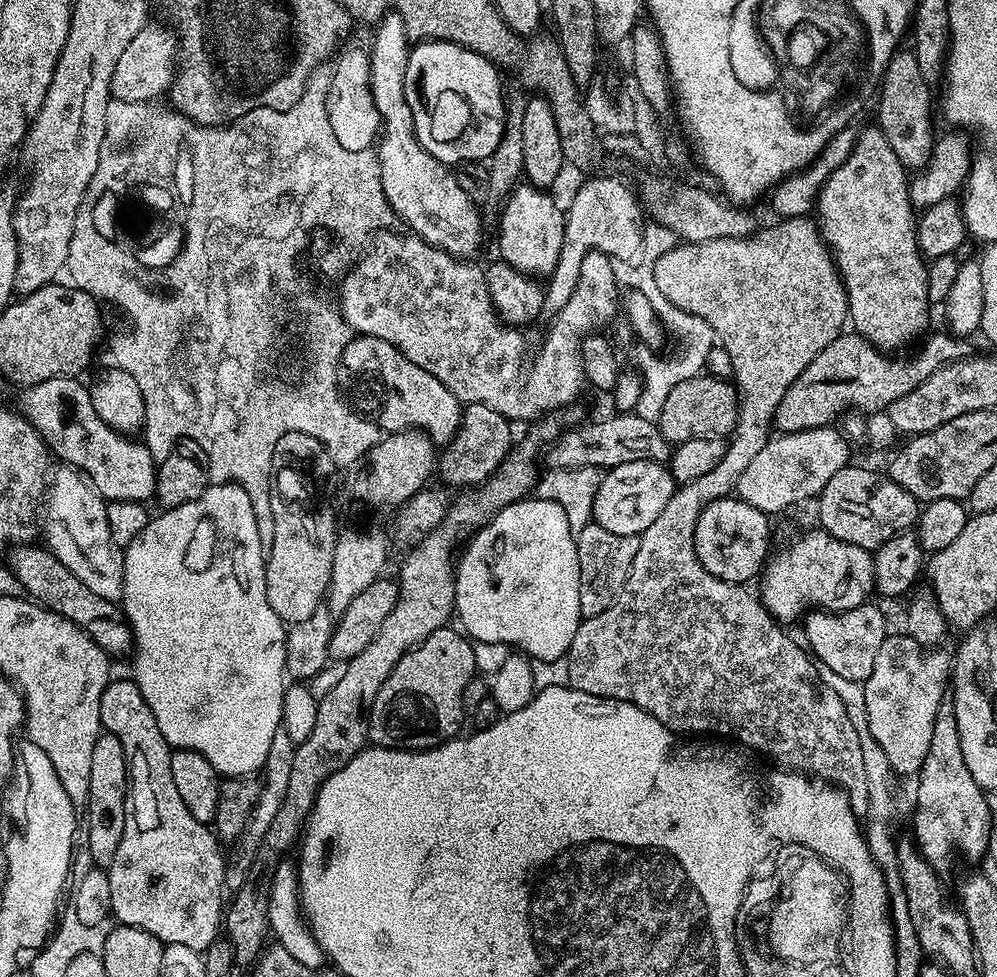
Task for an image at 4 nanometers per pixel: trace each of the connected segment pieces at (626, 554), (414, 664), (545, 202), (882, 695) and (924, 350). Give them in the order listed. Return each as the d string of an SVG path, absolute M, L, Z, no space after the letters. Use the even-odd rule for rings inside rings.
M595 522L588 525L580 532L575 533L576 549L578 550L578 602L580 603L581 617L597 616L610 606L622 594L626 586L626 578L630 578L630 566L634 566L634 554L638 554L640 545L639 536L623 536L612 534L604 530Z
M445 626L434 630L430 638L408 651L398 666L390 670L390 678L382 682L382 690L378 690L378 698L374 698L374 706L368 711L368 739L375 747L408 748L412 752L418 752L422 748L437 748L461 735L460 723L464 718L466 720L462 694L478 671L472 649L473 641L463 631L453 628Z
M521 182L516 185L500 212L500 256L505 264L514 266L528 276L547 278L554 266L558 266L558 254L562 254L565 209L556 205L551 191Z
M889 634L874 657L874 670L870 670L870 678L863 681L870 734L886 754L897 777L915 777L930 750L930 737L934 735L934 714L938 714L938 706L946 699L946 685L950 680L949 653L947 656L940 651L944 650L925 651L917 640L907 634Z
M944 330L930 336L916 346L921 348L911 349L912 356L904 356L908 354L889 355L887 351L874 347L859 332L845 331L834 338L834 342L830 342L830 346L826 346L826 350L822 350L822 354L818 354L814 362L802 370L802 374L798 374L798 378L794 378L790 390L786 390L782 402L778 402L776 407L775 431L783 434L826 428L839 421L849 410L860 414L887 413L891 404L898 402L902 394L910 394L914 386L922 386L922 382L926 382L934 370L944 364L967 360L973 355L974 348L968 345L971 343L967 339L953 336Z

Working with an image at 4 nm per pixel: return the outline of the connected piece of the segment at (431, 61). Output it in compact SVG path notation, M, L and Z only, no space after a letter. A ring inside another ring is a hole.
M426 40L409 51L406 102L413 114L418 142L438 162L459 166L464 161L487 161L494 154L498 142L502 142L506 115L506 91L500 85L499 74L491 60L449 40Z

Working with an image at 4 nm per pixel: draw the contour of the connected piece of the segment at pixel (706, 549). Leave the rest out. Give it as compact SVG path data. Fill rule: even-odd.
M735 495L724 496L721 500L710 502L696 523L694 546L698 562L727 584L747 585L761 575L769 559L768 543L772 540L772 528L768 525L769 513L750 506L750 502L741 500Z

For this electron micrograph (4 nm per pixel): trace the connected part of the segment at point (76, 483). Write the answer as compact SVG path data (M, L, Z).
M60 466L57 472L55 469L54 479L46 492L46 512L47 508L48 517L42 520L42 536L48 539L48 551L55 554L74 578L86 582L94 594L107 600L123 601L124 554L110 534L110 522L106 522L108 504L104 497L98 495L76 469Z

